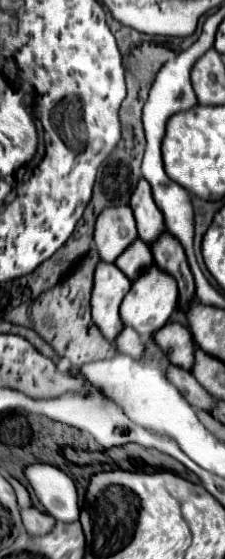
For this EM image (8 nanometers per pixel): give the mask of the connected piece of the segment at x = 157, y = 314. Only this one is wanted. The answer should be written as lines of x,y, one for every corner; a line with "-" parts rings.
153,265
153,269
145,273
145,277
139,277
137,281
133,281
131,291
125,295
121,303
121,321
123,325
133,327
143,337
143,341
147,341
149,337
153,337
155,331
159,331
169,323
175,309
177,309
177,283
173,281
173,277
169,277
167,273
161,273
157,265

